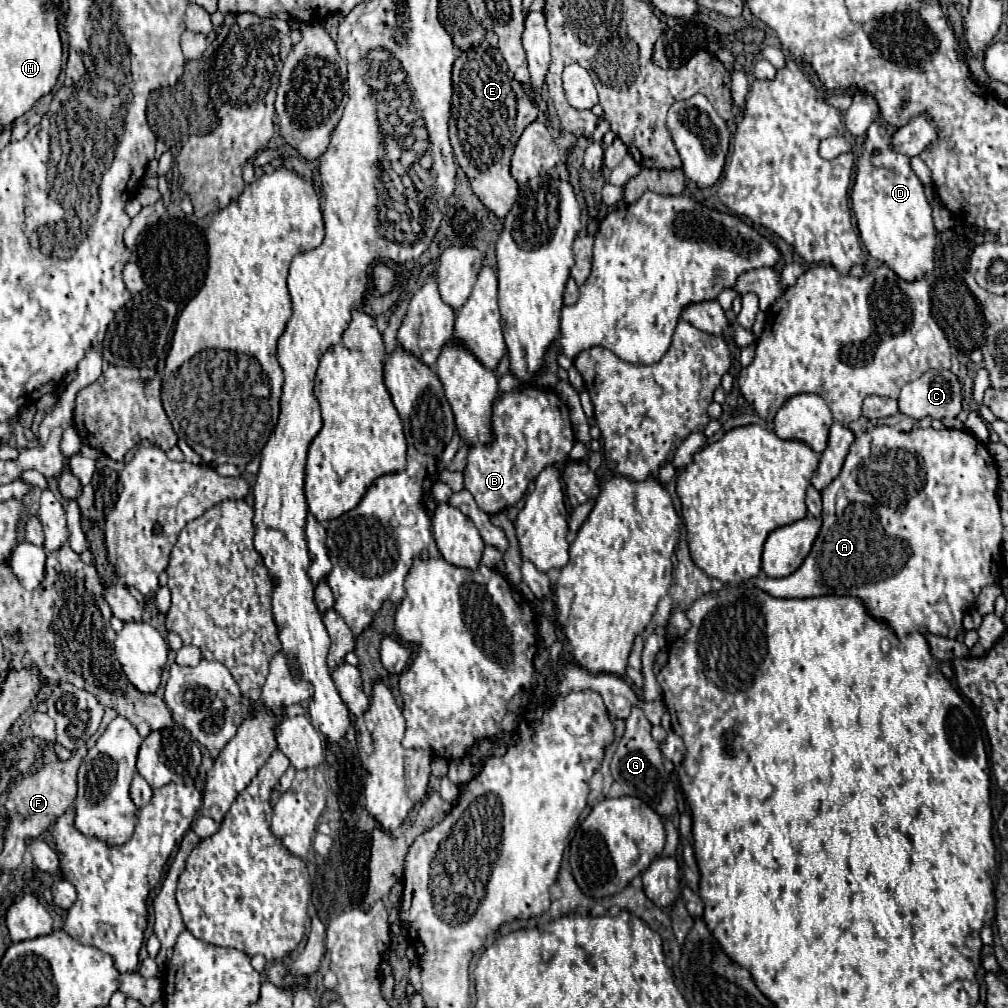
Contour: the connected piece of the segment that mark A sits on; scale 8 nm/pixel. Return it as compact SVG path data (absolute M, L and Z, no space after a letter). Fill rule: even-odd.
M880 425L872 431L862 433L860 437L856 437L856 441L852 443L848 457L844 461L844 467L840 471L840 475L822 491L822 499L824 501L834 501L836 511L834 515L824 515L822 517L822 529L812 545L812 551L808 553L808 557L804 559L804 563L800 565L798 571L794 571L788 577L782 579L768 579L768 577L752 577L748 579L748 583L752 587L762 589L764 593L772 595L772 597L780 597L780 599L806 599L806 597L820 597L820 595L848 595L848 597L856 597L864 603L866 611L886 623L892 631L920 631L922 635L926 633L934 633L940 637L948 637L948 639L956 639L962 633L962 617L964 611L970 609L976 603L978 593L982 591L982 587L996 583L1000 569L1002 569L1002 523L1000 523L1000 505L996 501L996 489L998 489L998 467L994 457L988 453L986 445L976 439L974 435L970 435L968 431L962 429L942 429L942 431L934 431L932 427L928 429L914 429L910 433L898 431L894 427L888 425ZM888 451L912 451L912 455L916 455L916 459L920 459L920 467L924 467L924 487L920 487L920 491L916 491L916 495L912 495L912 499L904 499L904 503L900 503L900 507L888 507L888 503L884 503L884 499L876 499L876 495L872 495L872 491L864 491L864 495L860 495L860 487L864 487L864 483L860 483L860 471L864 471L864 463L868 463L868 459L876 459L876 455L888 455Z

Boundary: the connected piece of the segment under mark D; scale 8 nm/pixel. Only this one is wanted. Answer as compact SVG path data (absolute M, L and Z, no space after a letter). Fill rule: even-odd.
M880 123L870 125L868 135L864 139L864 151L858 157L858 173L856 173L856 181L852 189L852 209L858 221L860 239L864 247L868 249L868 253L876 261L888 265L900 279L916 281L916 279L922 279L926 273L934 271L934 247L936 247L938 231L932 223L932 209L924 197L924 187L920 179L914 175L914 171L910 169L910 159L906 155L892 151L892 147L888 147L890 137L892 133ZM876 149L880 151L878 155L874 155Z

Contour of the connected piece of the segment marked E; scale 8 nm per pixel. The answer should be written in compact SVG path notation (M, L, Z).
M488 45L472 47L454 63L454 97L450 119L450 141L458 165L470 179L478 199L500 219L508 215L518 199L518 183L510 175L510 159L514 147L532 121L540 117L540 109L516 81L498 49Z

